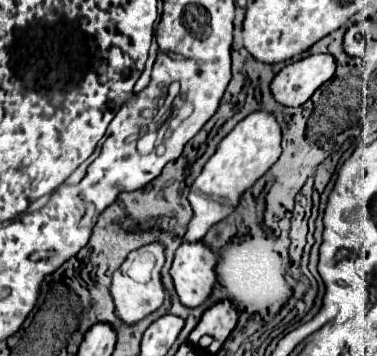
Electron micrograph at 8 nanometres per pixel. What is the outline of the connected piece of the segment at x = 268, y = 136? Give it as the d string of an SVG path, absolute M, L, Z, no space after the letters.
M264 111L250 113L246 119L242 119L218 145L216 153L208 159L202 173L192 185L192 191L188 195L190 205L194 209L194 217L188 223L188 231L182 241L196 243L200 241L206 231L226 219L232 209L240 203L242 195L278 161L280 157L280 125L278 121Z

